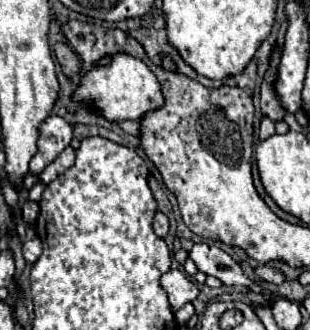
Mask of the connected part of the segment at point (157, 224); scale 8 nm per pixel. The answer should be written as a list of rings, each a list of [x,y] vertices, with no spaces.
[[[157,211],[155,221],[153,221],[153,229],[155,229],[155,233],[157,233],[159,237],[165,237],[165,235],[167,235],[167,231],[169,231],[169,219],[167,219],[165,213]]]

